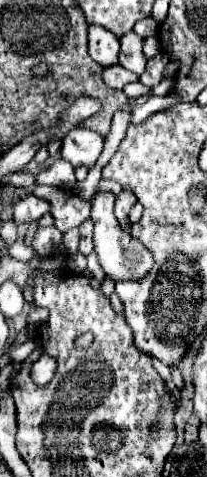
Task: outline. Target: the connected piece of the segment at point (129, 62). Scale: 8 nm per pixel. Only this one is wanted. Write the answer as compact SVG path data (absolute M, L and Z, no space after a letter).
M134 31L122 35L120 37L118 63L124 69L128 69L128 71L132 71L136 75L144 73L144 69L146 69L146 57L142 53L142 47L144 47L144 39L140 35L136 35Z

